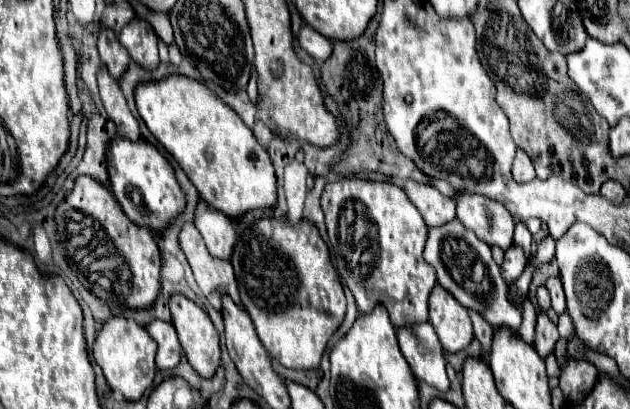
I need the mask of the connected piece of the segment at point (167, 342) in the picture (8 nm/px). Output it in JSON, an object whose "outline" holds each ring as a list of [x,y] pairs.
{"outline":[[[152,321],[146,331],[150,333],[150,337],[158,343],[158,353],[156,353],[156,367],[158,369],[174,369],[180,361],[182,355],[182,347],[176,335],[176,329],[166,323],[166,321]]]}

